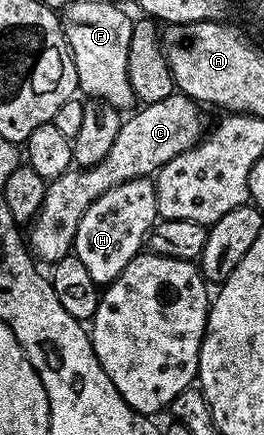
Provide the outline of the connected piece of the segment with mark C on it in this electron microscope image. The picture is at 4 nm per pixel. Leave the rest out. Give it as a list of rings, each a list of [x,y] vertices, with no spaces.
[[[175,93],[164,97],[164,101],[139,106],[131,119],[123,118],[120,133],[116,133],[116,142],[112,144],[112,149],[108,149],[104,161],[91,167],[65,171],[60,177],[47,182],[44,201],[28,227],[31,252],[47,265],[58,263],[65,255],[71,254],[80,217],[84,217],[88,205],[92,205],[100,193],[108,193],[108,189],[124,181],[153,176],[165,163],[172,161],[172,157],[196,146],[204,135],[202,111],[203,108],[193,99]]]

